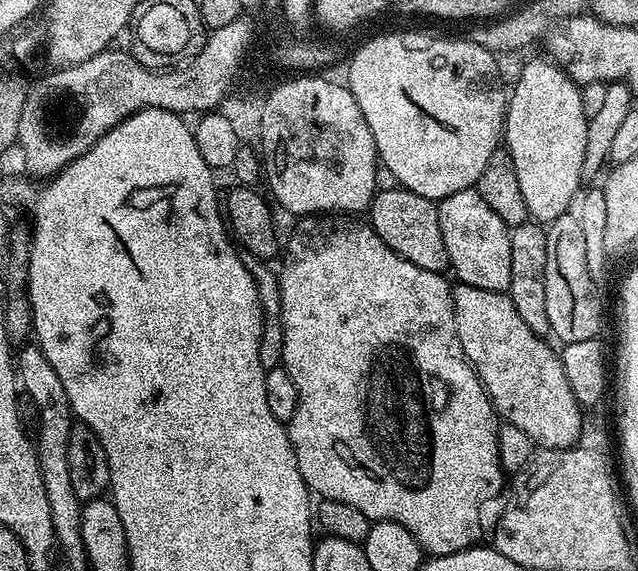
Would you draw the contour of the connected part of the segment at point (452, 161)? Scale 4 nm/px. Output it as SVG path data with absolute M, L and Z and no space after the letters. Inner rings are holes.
M411 32L408 36L380 38L380 42L372 42L369 46L361 43L354 54L356 59L354 64L350 64L354 100L358 100L358 108L362 108L366 124L370 124L379 165L390 168L390 172L394 172L397 183L403 189L433 200L445 198L454 192L473 189L478 176L482 176L490 156L494 156L494 152L501 145L504 133L504 113L508 110L509 95L506 93L506 86L504 90L503 80L500 79L500 66L496 63L499 62L497 55L491 54L486 48L479 47L472 41L457 42L454 39L453 42L428 42L428 32Z

